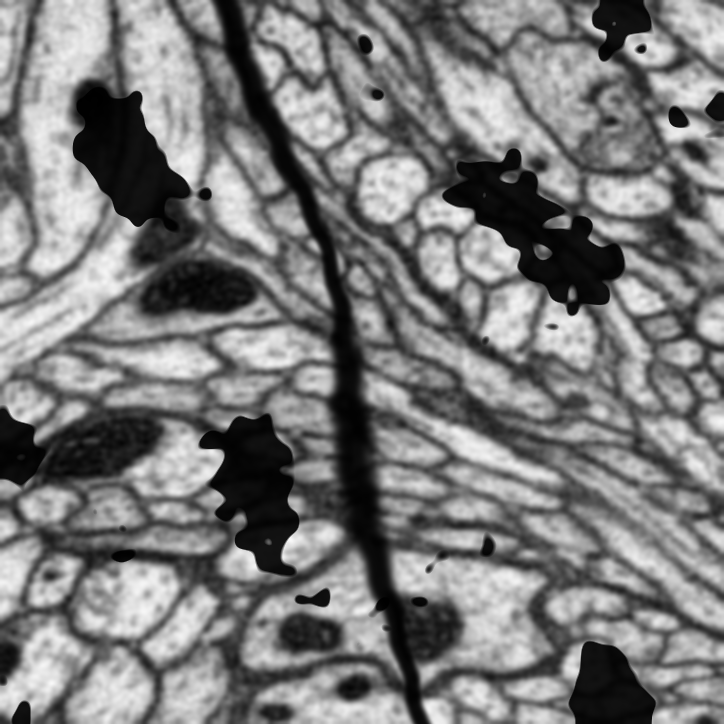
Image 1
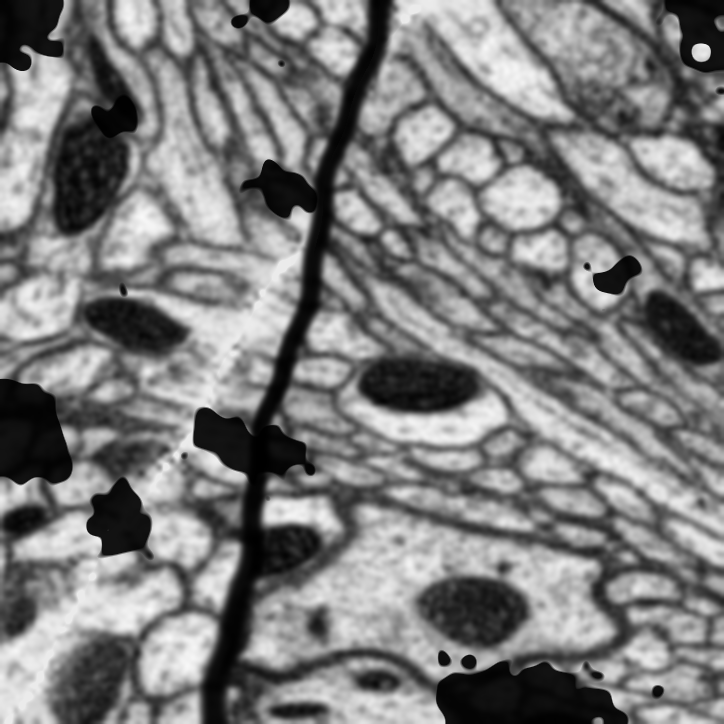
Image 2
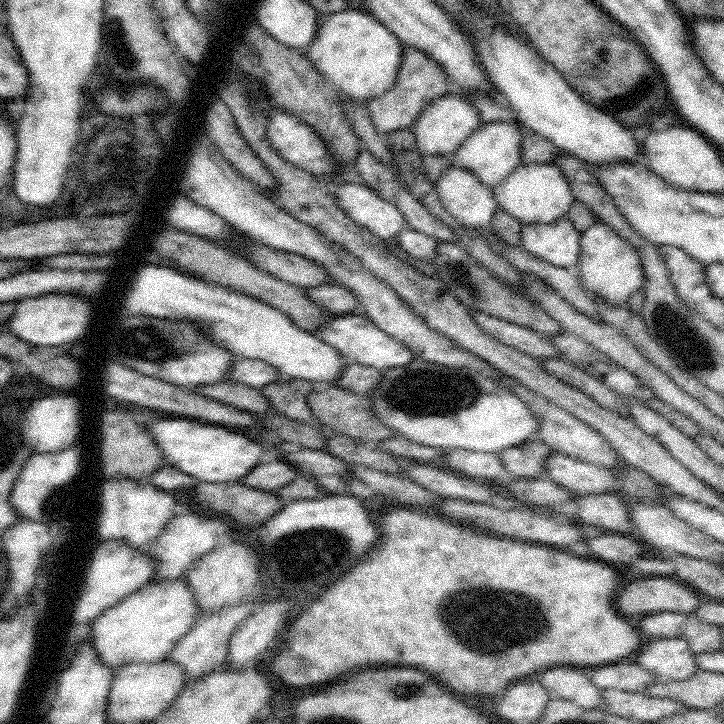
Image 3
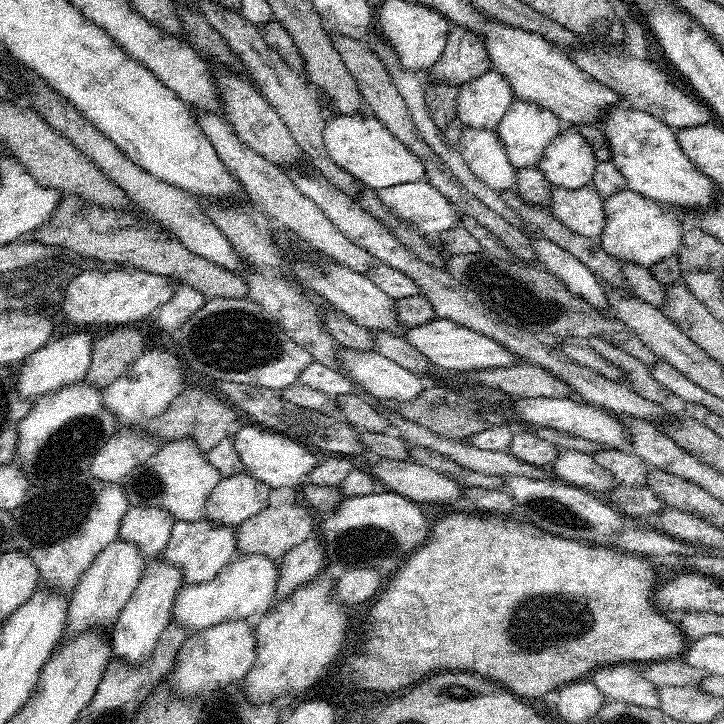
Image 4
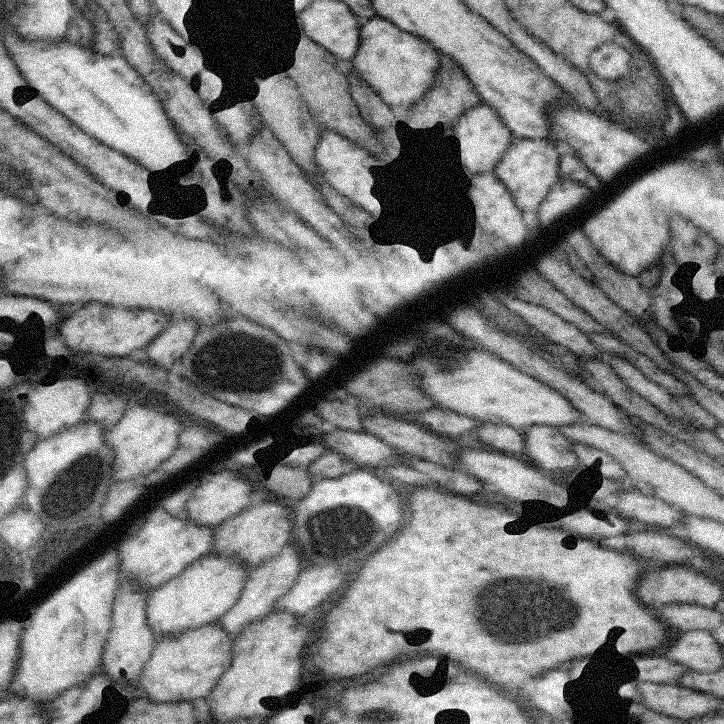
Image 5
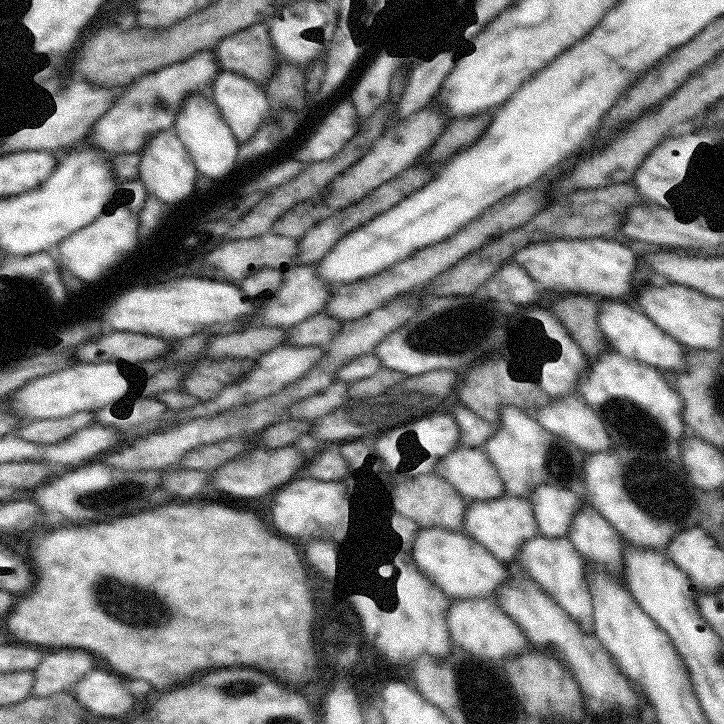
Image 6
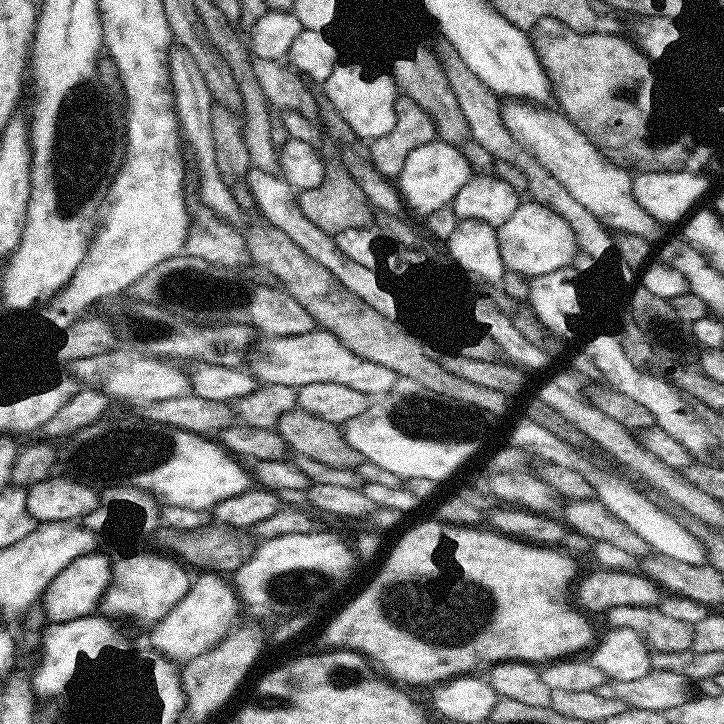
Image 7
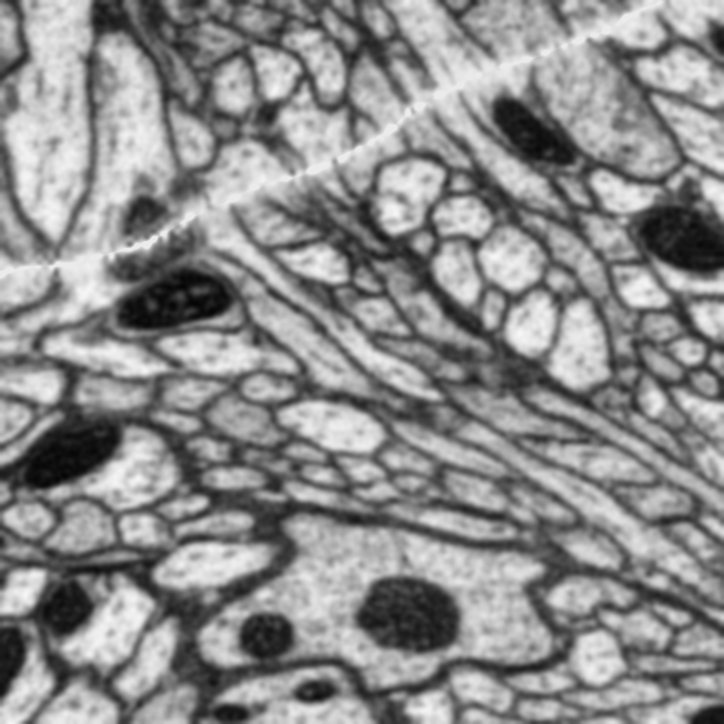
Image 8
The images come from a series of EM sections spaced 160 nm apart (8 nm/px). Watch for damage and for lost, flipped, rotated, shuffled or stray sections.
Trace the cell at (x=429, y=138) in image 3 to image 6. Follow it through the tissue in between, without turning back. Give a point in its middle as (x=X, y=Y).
(x=239, y=103)

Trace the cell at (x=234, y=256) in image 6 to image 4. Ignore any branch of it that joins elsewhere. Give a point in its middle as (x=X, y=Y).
(x=399, y=285)

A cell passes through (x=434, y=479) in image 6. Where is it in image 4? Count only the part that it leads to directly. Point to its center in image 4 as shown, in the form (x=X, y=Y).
(x=276, y=531)

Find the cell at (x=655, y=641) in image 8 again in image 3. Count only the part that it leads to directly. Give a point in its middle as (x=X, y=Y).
(x=703, y=637)

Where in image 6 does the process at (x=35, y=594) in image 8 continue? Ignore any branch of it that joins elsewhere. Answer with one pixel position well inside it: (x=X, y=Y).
(x=552, y=507)

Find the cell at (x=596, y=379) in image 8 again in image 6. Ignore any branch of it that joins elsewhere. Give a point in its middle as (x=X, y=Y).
(x=99, y=255)

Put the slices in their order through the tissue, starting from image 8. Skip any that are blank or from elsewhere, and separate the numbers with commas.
8, 1, 7, 2, 3, 5, 4, 6

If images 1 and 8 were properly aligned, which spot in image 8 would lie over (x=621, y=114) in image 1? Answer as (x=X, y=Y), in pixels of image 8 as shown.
(x=642, y=107)

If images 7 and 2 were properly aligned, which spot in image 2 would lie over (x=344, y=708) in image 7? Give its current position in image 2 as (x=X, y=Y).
(x=346, y=709)

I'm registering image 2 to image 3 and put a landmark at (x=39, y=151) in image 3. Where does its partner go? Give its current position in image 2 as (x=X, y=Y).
(x=18, y=154)

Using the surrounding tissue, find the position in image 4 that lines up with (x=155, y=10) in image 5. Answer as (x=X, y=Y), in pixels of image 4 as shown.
(x=156, y=1)

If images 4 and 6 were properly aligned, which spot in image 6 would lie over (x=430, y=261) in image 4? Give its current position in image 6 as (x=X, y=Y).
(x=267, y=231)

